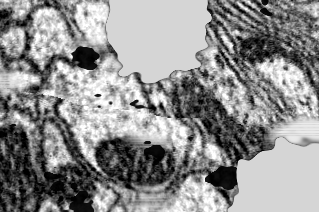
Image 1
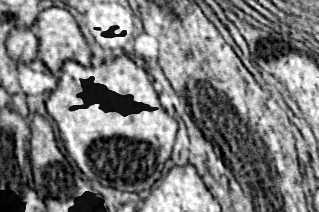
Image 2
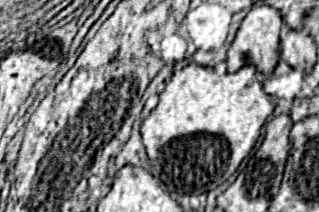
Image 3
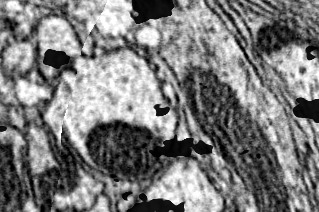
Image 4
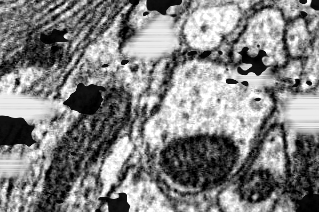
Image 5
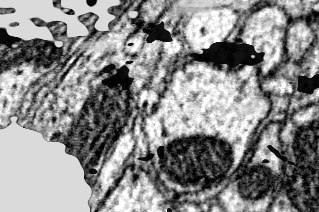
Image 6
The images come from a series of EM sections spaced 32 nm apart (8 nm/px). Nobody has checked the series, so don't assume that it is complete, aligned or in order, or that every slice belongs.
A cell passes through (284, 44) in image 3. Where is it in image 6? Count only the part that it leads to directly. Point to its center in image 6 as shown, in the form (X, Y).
(298, 38)

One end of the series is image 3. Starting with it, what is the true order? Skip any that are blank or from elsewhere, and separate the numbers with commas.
3, 4, 2, 1, 6, 5

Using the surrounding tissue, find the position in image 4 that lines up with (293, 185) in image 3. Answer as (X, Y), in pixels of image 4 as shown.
(21, 199)

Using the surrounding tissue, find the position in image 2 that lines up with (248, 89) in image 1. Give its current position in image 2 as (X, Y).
(263, 92)

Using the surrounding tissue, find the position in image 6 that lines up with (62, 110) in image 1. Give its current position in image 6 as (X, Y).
(263, 109)

